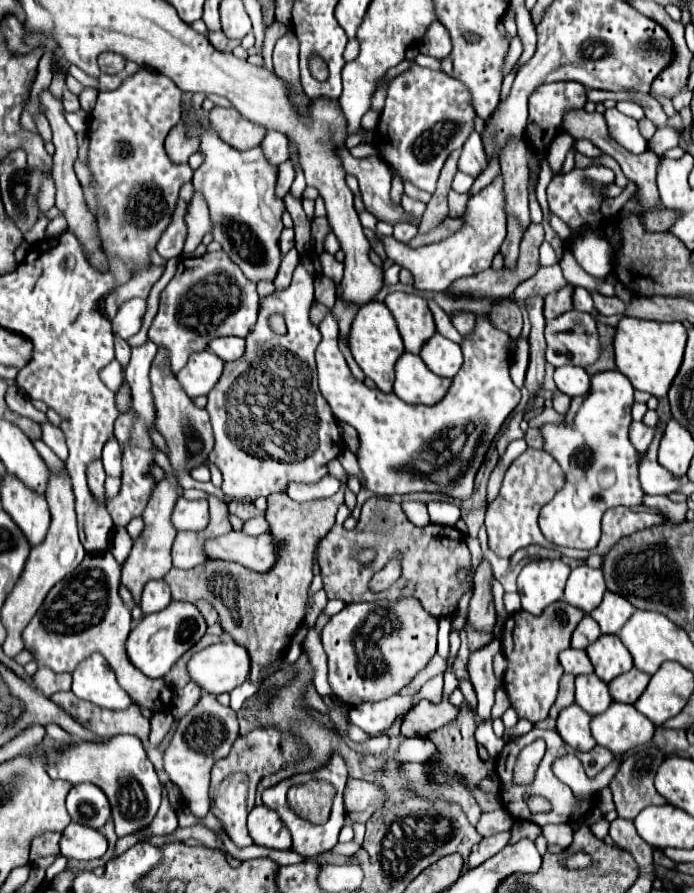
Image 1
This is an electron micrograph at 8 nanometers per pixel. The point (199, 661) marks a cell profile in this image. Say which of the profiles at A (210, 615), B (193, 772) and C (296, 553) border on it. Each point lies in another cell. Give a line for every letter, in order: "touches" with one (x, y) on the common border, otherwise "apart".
A: apart
B: touches (210, 693)
C: touches (246, 650)

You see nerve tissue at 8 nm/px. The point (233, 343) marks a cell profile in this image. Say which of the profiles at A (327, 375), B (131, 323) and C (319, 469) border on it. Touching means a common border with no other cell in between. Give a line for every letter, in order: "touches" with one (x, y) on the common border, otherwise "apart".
A: apart
B: apart
C: touches (242, 355)

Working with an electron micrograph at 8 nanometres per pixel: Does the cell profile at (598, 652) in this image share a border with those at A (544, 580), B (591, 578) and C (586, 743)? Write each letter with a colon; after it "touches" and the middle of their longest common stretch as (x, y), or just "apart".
A: apart
B: apart
C: apart

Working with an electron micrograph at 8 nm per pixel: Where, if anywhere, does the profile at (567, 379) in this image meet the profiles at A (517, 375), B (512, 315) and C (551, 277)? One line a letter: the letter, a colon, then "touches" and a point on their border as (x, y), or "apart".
A: apart
B: apart
C: apart

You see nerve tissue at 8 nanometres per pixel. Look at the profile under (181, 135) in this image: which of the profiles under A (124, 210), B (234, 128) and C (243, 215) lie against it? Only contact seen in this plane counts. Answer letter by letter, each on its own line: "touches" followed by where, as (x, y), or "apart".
A: touches (165, 148)
B: apart
C: touches (192, 134)

